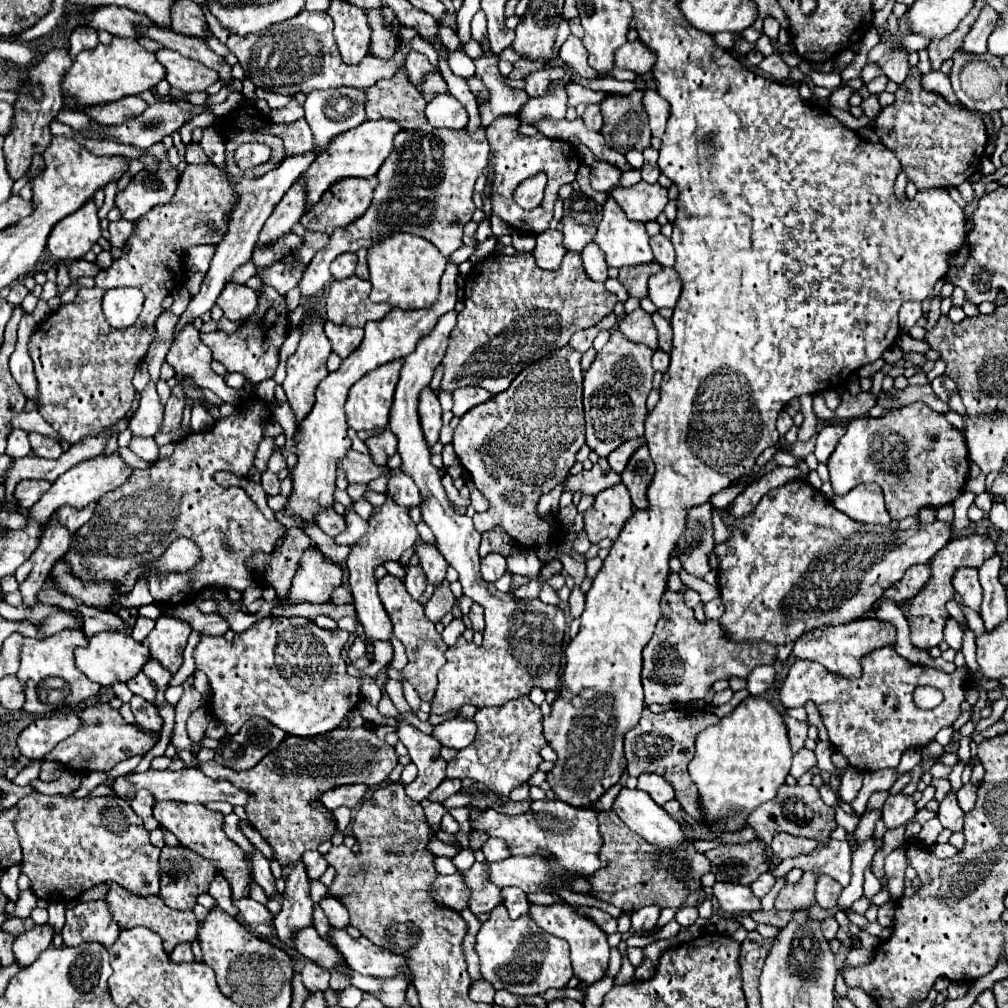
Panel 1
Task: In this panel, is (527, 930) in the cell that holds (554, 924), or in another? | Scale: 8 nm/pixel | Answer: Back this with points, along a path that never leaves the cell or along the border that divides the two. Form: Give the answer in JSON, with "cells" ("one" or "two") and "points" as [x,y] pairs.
{"cells":"two","points":[[529,915],[542,930],[566,940],[567,945],[570,947],[570,958],[574,976]]}

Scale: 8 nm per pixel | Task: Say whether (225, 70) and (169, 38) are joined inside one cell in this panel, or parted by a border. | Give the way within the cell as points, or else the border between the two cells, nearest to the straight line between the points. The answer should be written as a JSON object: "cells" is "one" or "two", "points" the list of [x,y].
{"cells":"one","points":[[198,46]]}

